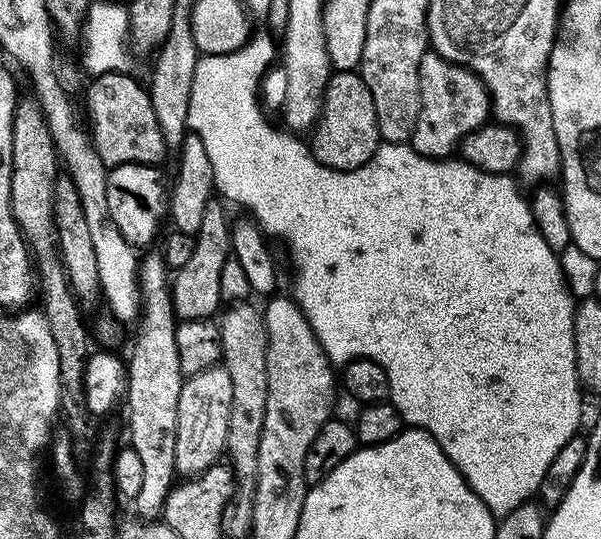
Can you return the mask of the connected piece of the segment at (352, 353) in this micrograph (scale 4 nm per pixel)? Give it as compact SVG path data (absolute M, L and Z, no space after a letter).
M251 34L250 40L240 49L227 55L202 55L196 65L192 81L192 97L188 105L186 126L204 141L208 161L212 161L214 190L227 204L239 203L247 207L259 227L267 236L275 235L290 246L290 259L294 262L294 292L292 298L312 325L312 333L320 341L331 364L345 365L353 359L370 359L388 377L389 402L400 413L403 424L427 431L440 445L440 449L458 467L466 483L480 497L480 501L496 517L512 513L521 503L533 500L538 494L540 481L544 481L552 457L560 453L564 441L579 434L578 422L582 419L583 388L576 369L576 341L574 340L574 313L576 299L566 283L559 256L548 249L548 241L540 237L536 221L530 212L527 196L518 192L519 184L510 175L493 175L476 169L461 158L425 159L409 143L383 143L363 167L340 172L326 168L313 155L311 148L301 143L297 134L289 130L277 131L266 120L258 104L258 86L266 70L276 63L276 43L266 35Z

